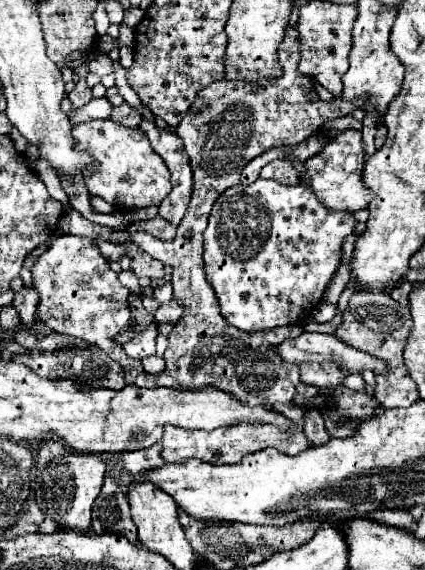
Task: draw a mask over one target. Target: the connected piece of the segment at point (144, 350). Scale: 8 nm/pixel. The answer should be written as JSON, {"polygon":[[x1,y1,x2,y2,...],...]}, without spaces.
{"polygon":[[151,323,147,329,143,329,135,339,127,341,123,345,123,351,133,357,133,359,143,359,143,357,149,357,149,355,155,355,155,339,157,339,159,331,157,331,157,325]]}

